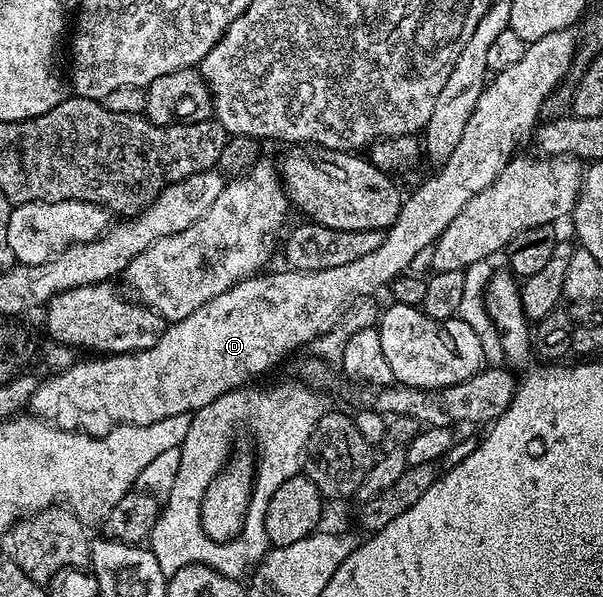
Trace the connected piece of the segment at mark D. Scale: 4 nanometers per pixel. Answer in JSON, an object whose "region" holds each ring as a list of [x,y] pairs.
{"region":[[[569,28],[566,30],[559,30],[558,32],[550,32],[550,36],[542,36],[538,40],[534,40],[533,42],[527,43],[527,45],[525,45],[524,51],[522,52],[522,60],[518,60],[518,64],[510,64],[510,68],[502,68],[501,70],[495,71],[495,73],[491,75],[488,85],[484,87],[482,96],[478,96],[478,104],[474,104],[474,112],[470,112],[470,121],[467,122],[466,128],[462,131],[462,136],[460,139],[458,139],[458,145],[455,146],[454,152],[450,152],[450,160],[446,160],[445,162],[443,162],[442,165],[439,167],[439,169],[437,169],[440,170],[437,172],[437,174],[430,175],[429,178],[426,179],[425,182],[422,183],[421,186],[418,187],[417,190],[414,191],[412,195],[409,196],[409,198],[407,195],[407,197],[405,197],[403,201],[401,201],[398,220],[394,220],[394,224],[392,226],[389,226],[388,229],[384,231],[384,239],[382,240],[382,244],[378,244],[378,248],[374,248],[374,252],[369,252],[367,256],[361,256],[359,260],[354,260],[354,264],[342,264],[338,268],[326,268],[325,270],[294,270],[291,268],[283,268],[284,270],[278,271],[277,274],[268,274],[269,272],[261,272],[251,278],[243,278],[241,282],[239,282],[238,284],[234,284],[226,292],[222,292],[222,296],[214,296],[214,300],[206,300],[206,304],[202,304],[202,308],[194,308],[194,312],[190,312],[190,316],[186,316],[182,320],[178,320],[177,322],[165,325],[164,331],[162,332],[162,340],[158,340],[158,344],[154,344],[154,348],[146,348],[145,350],[143,350],[142,352],[138,352],[137,354],[110,354],[107,356],[92,356],[89,357],[92,358],[89,360],[89,362],[84,362],[84,360],[77,360],[70,368],[49,373],[47,375],[48,379],[45,380],[44,378],[43,381],[39,383],[39,386],[37,387],[35,392],[33,392],[33,396],[31,398],[31,403],[30,403],[31,413],[35,415],[35,417],[43,421],[52,423],[53,426],[56,426],[60,430],[75,430],[81,434],[93,434],[95,438],[102,438],[104,437],[104,435],[109,434],[111,430],[114,429],[115,426],[145,426],[146,424],[154,424],[158,420],[166,420],[166,416],[178,416],[179,414],[192,414],[198,408],[206,408],[206,404],[210,404],[210,400],[218,400],[218,396],[222,396],[226,392],[230,392],[231,390],[239,390],[242,387],[245,387],[248,383],[251,383],[248,382],[251,380],[251,378],[256,378],[259,376],[259,374],[264,374],[267,372],[267,370],[274,369],[275,366],[278,365],[279,362],[282,361],[284,357],[287,356],[287,354],[294,353],[295,350],[299,348],[299,346],[304,346],[307,344],[307,342],[312,342],[312,341],[313,341],[312,343],[315,343],[317,340],[323,338],[325,334],[329,334],[330,331],[334,329],[336,325],[338,325],[340,322],[344,321],[344,319],[348,317],[350,311],[353,308],[361,305],[361,303],[363,303],[365,300],[371,299],[368,297],[370,297],[371,294],[375,292],[375,290],[380,290],[383,288],[383,286],[385,289],[385,287],[387,287],[390,283],[392,283],[392,281],[394,281],[395,278],[399,278],[401,274],[405,273],[405,271],[407,271],[409,267],[411,267],[408,265],[410,265],[411,262],[414,261],[415,258],[418,257],[419,254],[422,253],[424,249],[425,249],[424,250],[425,253],[425,251],[427,251],[429,248],[435,246],[437,240],[439,240],[439,238],[442,236],[442,232],[446,232],[446,228],[450,224],[450,220],[454,220],[454,216],[458,216],[458,212],[462,212],[462,208],[466,208],[466,204],[470,204],[470,200],[474,200],[474,196],[478,196],[478,192],[482,192],[482,188],[490,188],[490,184],[494,184],[494,180],[502,172],[502,168],[506,168],[506,164],[508,163],[508,161],[511,160],[512,157],[514,157],[514,155],[517,153],[516,145],[518,145],[519,142],[522,141],[523,138],[527,136],[527,134],[529,137],[529,134],[533,131],[533,128],[537,125],[537,123],[541,121],[540,109],[542,108],[542,104],[544,103],[545,100],[547,100],[547,98],[551,98],[552,95],[556,93],[556,88],[557,86],[559,86],[560,81],[562,81],[562,79],[567,76],[568,70],[572,67],[572,58],[573,56],[576,55],[577,41],[578,41],[578,34],[575,29]]]}

